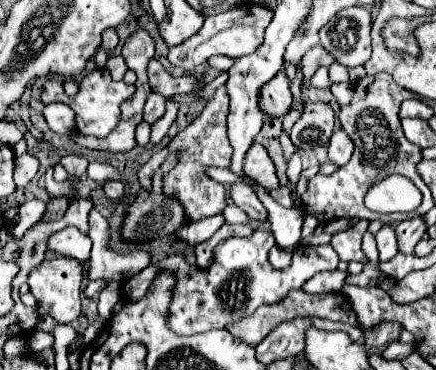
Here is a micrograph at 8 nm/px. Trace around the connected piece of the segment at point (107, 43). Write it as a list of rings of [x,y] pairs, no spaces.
[[[106,29],[104,33],[102,33],[102,49],[108,53],[108,55],[112,55],[114,53],[114,49],[116,49],[116,45],[118,45],[118,35],[116,35],[116,31],[114,29]]]

